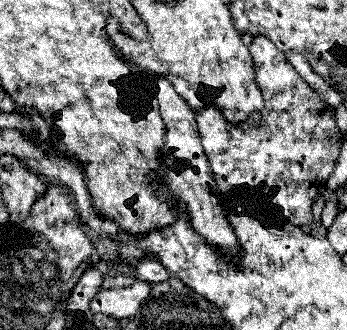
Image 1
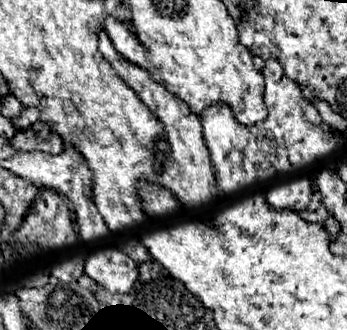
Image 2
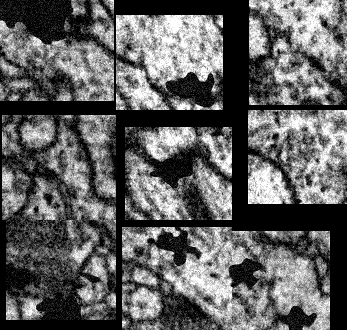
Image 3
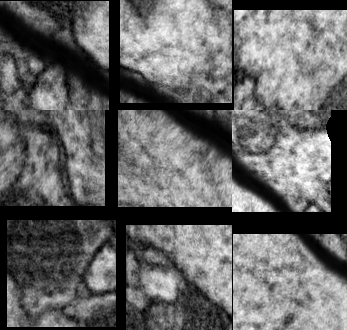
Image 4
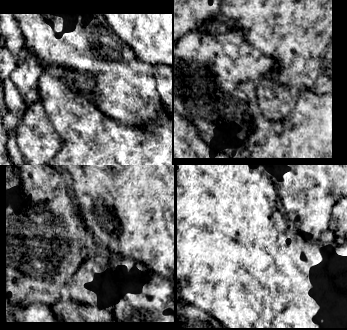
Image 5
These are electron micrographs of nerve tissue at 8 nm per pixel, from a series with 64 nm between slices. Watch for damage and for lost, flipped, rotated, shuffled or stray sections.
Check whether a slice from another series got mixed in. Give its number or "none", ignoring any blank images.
none

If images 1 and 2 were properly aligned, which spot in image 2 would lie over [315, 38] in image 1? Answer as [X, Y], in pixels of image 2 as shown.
[320, 63]

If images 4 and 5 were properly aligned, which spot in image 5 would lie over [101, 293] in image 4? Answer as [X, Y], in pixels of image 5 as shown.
[84, 305]

